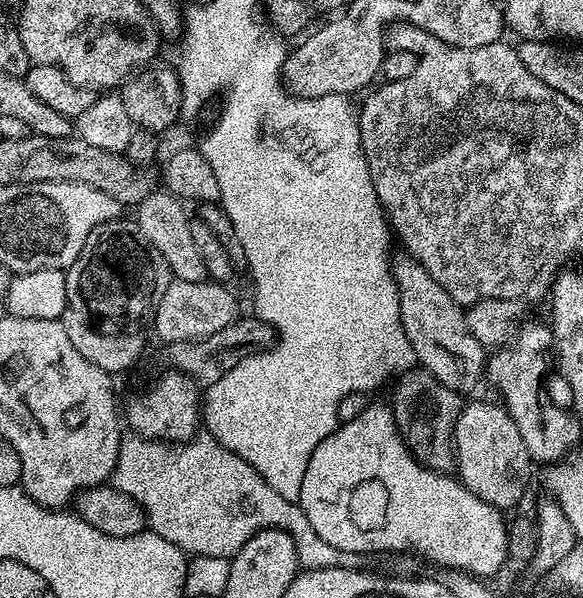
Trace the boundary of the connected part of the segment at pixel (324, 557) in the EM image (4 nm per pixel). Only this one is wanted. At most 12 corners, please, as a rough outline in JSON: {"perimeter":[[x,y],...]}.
{"perimeter":[[207,431],[125,436],[110,484],[185,555],[284,529],[301,570],[345,564],[297,502]]}

